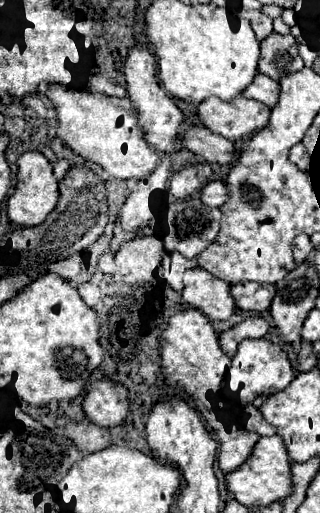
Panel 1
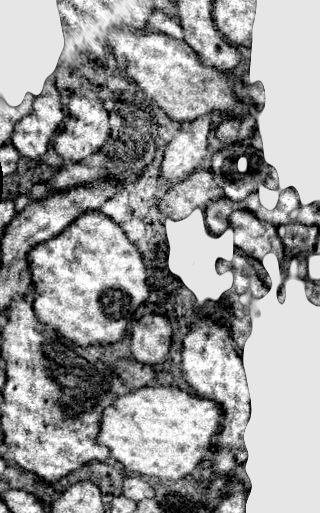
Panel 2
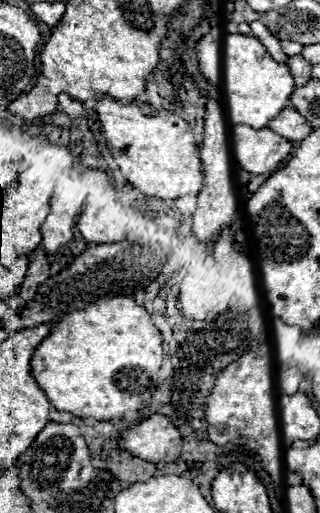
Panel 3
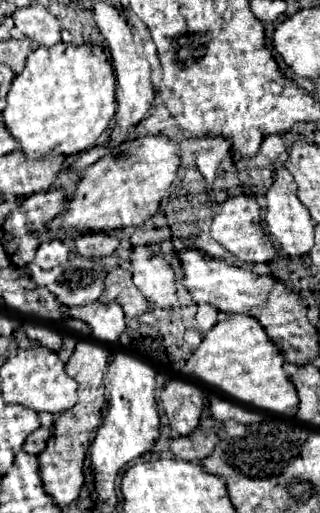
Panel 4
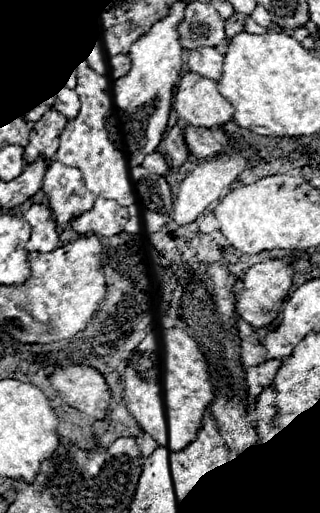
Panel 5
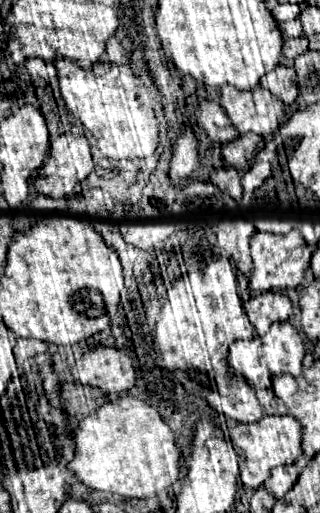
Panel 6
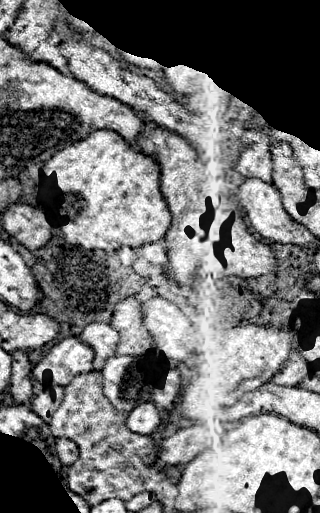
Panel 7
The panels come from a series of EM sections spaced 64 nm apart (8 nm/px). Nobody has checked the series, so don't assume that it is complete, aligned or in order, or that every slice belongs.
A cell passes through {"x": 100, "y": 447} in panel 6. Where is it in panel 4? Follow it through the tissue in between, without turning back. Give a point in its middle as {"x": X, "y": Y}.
{"x": 171, "y": 506}

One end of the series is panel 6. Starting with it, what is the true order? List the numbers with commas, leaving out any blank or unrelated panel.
6, 5, 3, 1, 2, 7, 4

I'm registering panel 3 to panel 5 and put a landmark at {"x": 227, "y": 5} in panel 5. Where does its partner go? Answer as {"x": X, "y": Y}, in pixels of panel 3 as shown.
{"x": 319, "y": 73}

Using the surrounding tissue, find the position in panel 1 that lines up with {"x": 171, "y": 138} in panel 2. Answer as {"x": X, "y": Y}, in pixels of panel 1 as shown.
{"x": 124, "y": 200}

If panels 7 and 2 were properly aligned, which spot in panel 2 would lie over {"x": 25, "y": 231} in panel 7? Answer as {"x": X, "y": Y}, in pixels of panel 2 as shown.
{"x": 164, "y": 335}

